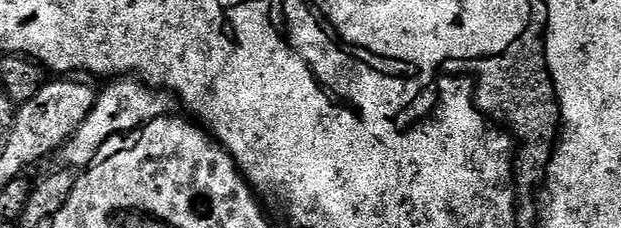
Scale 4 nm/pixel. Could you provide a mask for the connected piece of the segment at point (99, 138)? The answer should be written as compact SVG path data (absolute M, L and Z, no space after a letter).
M120 78L109 84L112 85L97 95L94 108L81 123L80 130L62 149L59 149L59 157L62 156L63 160L68 163L65 165L71 169L84 170L91 167L102 154L100 152L106 142L114 136L128 132L135 133L148 122L162 115L171 115L176 110L175 106L178 106L177 97L173 93L155 90L134 78Z

